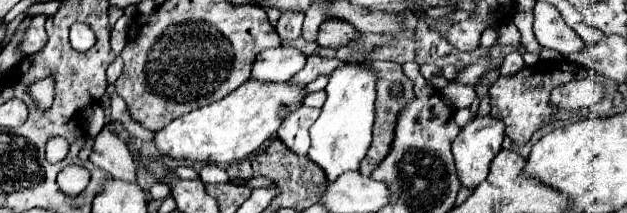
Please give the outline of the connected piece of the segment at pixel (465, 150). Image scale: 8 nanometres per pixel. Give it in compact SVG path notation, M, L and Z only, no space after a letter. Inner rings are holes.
M474 116L452 144L460 184L476 188L488 174L488 162L498 154L504 124L492 116Z

